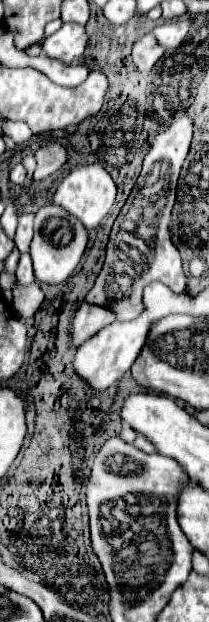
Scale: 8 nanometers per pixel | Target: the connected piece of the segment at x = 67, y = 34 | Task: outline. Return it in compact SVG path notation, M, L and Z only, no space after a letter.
M75 22L63 24L57 32L53 32L43 40L43 52L49 58L57 58L67 64L79 60L85 52L85 46L87 46L85 26Z

